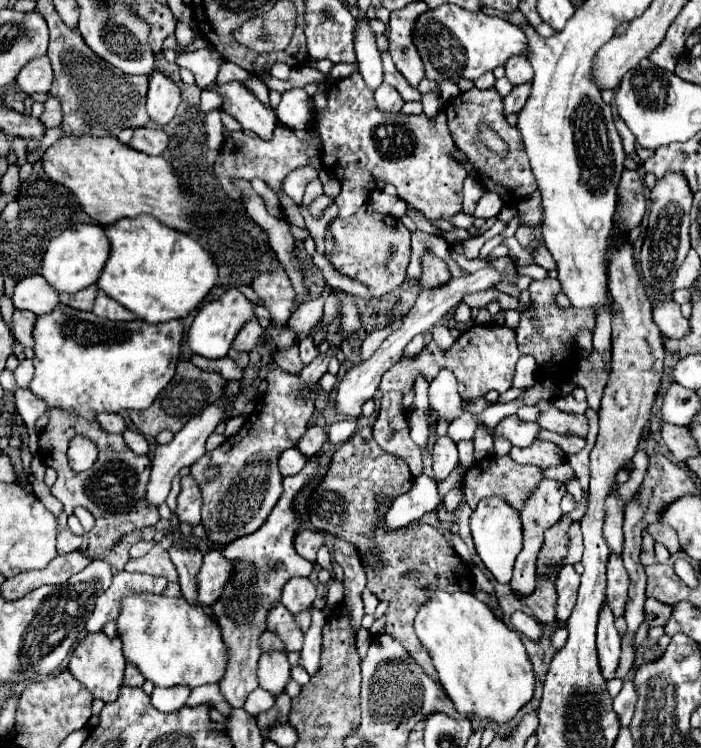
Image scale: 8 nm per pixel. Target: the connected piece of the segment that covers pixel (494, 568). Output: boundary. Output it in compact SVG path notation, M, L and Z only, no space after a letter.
M486 497L478 503L476 511L470 517L470 527L472 527L472 537L476 551L488 571L494 575L498 583L510 583L512 579L512 567L516 561L516 555L522 551L522 523L520 523L520 513L506 503L502 497Z

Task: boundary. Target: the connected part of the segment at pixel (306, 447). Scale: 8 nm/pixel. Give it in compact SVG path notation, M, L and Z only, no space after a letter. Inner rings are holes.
M308 427L306 435L300 439L298 443L298 449L306 455L306 457L312 457L314 453L318 453L322 449L322 427Z

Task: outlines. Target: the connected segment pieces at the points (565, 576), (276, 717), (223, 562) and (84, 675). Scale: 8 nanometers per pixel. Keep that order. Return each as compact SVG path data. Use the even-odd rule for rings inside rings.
M564 567L560 571L560 577L556 579L556 593L558 593L558 601L556 601L556 619L558 621L566 621L572 613L572 607L576 603L576 593L578 593L578 585L580 585L580 577L574 571L574 567Z
M282 691L278 697L276 697L276 703L272 709L260 713L256 719L258 719L258 727L260 729L266 729L268 725L276 723L276 721L288 721L288 713L290 713L290 697L286 691Z
M210 549L204 555L204 563L198 571L198 595L200 595L200 607L212 605L224 585L228 583L228 577L232 575L232 561L222 557L222 549Z
M102 631L84 635L82 641L74 647L72 657L70 657L70 665L68 665L70 673L80 683L84 683L96 699L102 699L104 703L112 703L112 701L118 699L120 687L122 687L122 681L124 681L124 667L126 667L126 659L124 659L124 653L122 653L120 635L110 639Z

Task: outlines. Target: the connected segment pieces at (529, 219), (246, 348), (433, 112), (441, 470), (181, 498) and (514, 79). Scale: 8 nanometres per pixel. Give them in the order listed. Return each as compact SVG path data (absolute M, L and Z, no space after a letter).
M538 191L518 203L518 219L520 225L536 225L542 221L542 197Z
M252 319L252 323L248 323L240 333L238 337L234 339L234 349L236 351L244 351L244 353L250 353L252 349L256 349L260 343L262 343L262 335L264 335L264 329L258 325L256 319Z
M424 95L424 99L422 99L422 105L424 105L424 115L428 117L428 119L436 119L436 115L438 115L438 111L440 111L440 107L442 107L442 101L436 97L436 95Z
M440 437L432 449L432 469L434 469L434 479L436 481L444 481L450 471L456 467L458 463L458 451L456 451L456 443L450 441L448 437Z
M192 475L182 477L180 483L180 495L178 495L178 507L176 507L176 515L180 521L190 523L190 525L198 525L200 523L200 487L196 483L196 479L192 479Z
M522 55L512 57L504 67L506 67L506 79L508 79L512 85L530 83L530 81L534 79L534 71L532 71L528 59L524 59Z

